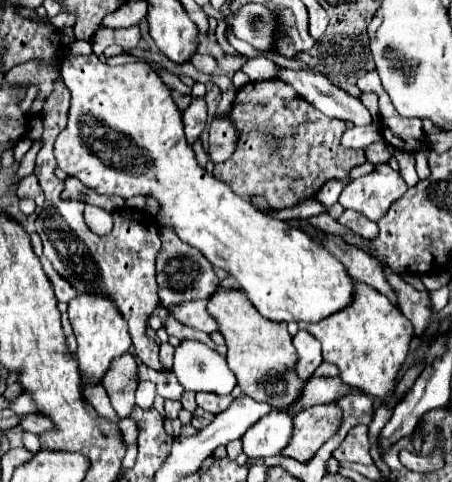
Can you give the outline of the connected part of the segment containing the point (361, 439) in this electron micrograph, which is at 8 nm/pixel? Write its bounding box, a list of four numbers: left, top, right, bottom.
[333,425,373,465]

